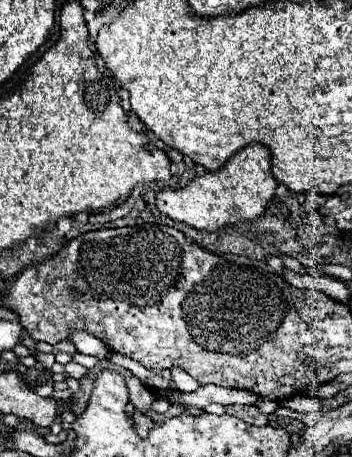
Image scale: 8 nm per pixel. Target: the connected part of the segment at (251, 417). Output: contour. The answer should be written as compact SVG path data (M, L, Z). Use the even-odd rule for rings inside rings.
M228 406L226 412L228 414L234 414L236 418L242 418L248 424L256 424L256 426L270 424L270 416L262 414L256 406Z

